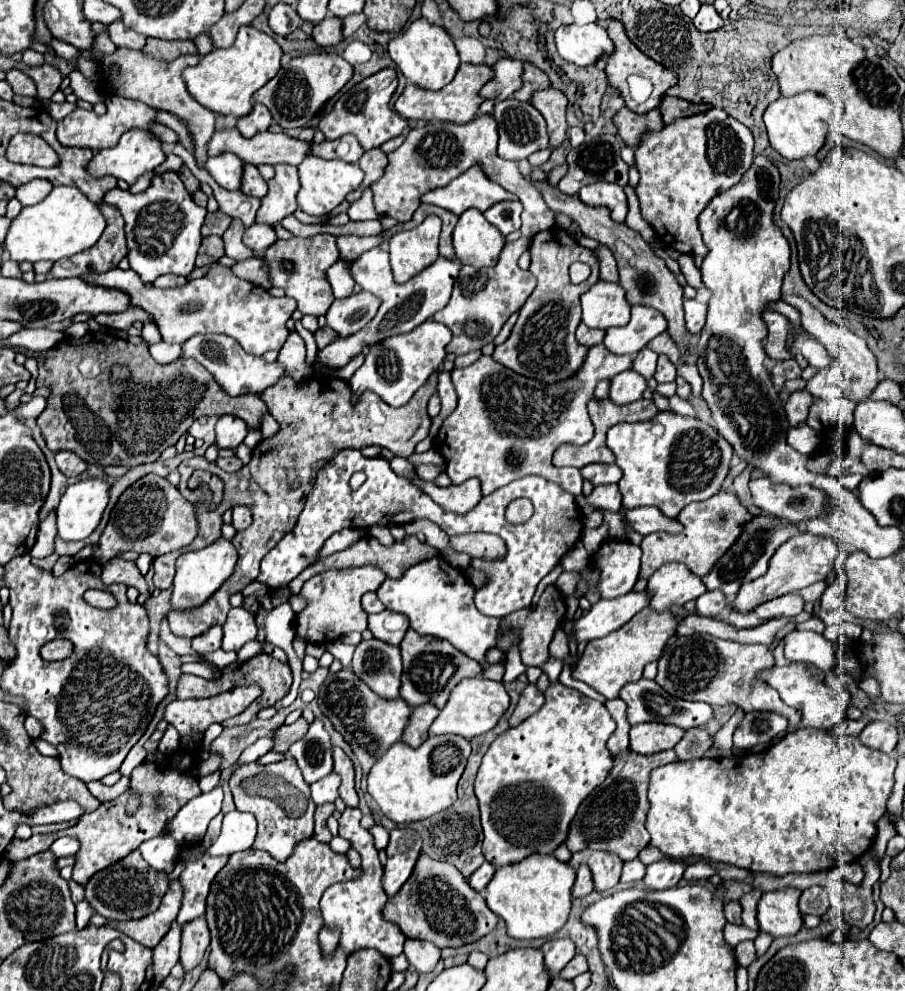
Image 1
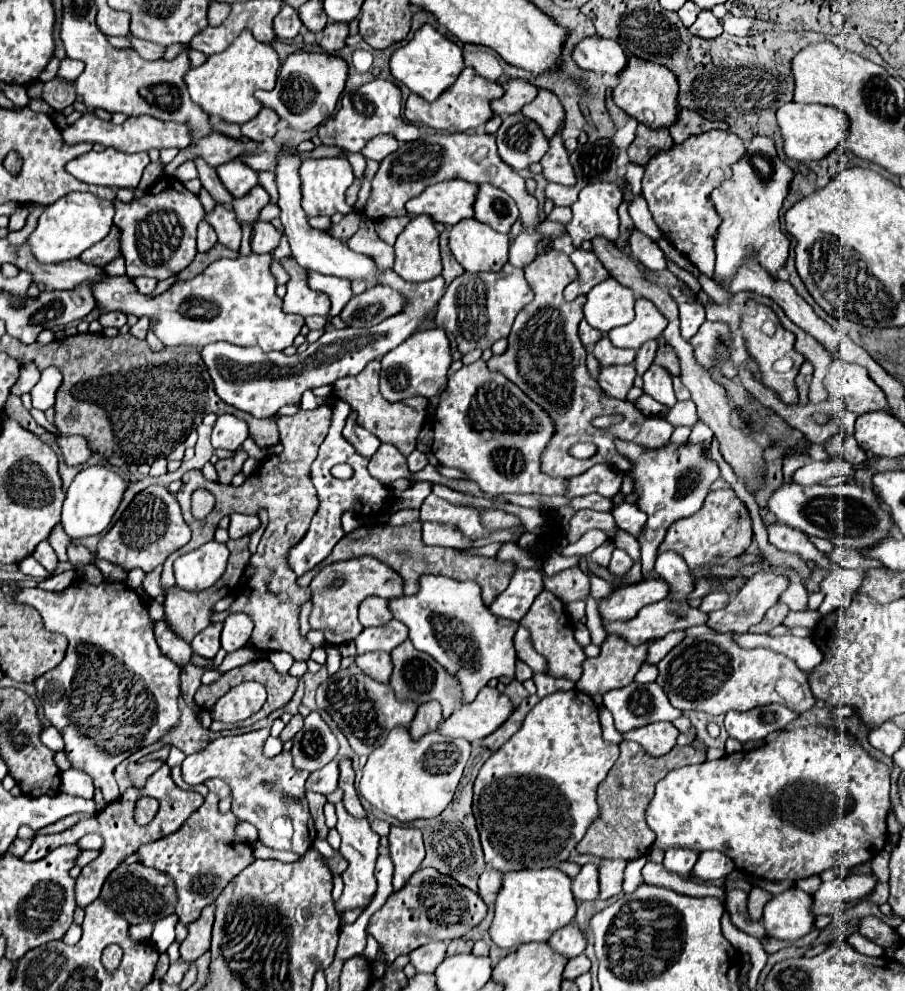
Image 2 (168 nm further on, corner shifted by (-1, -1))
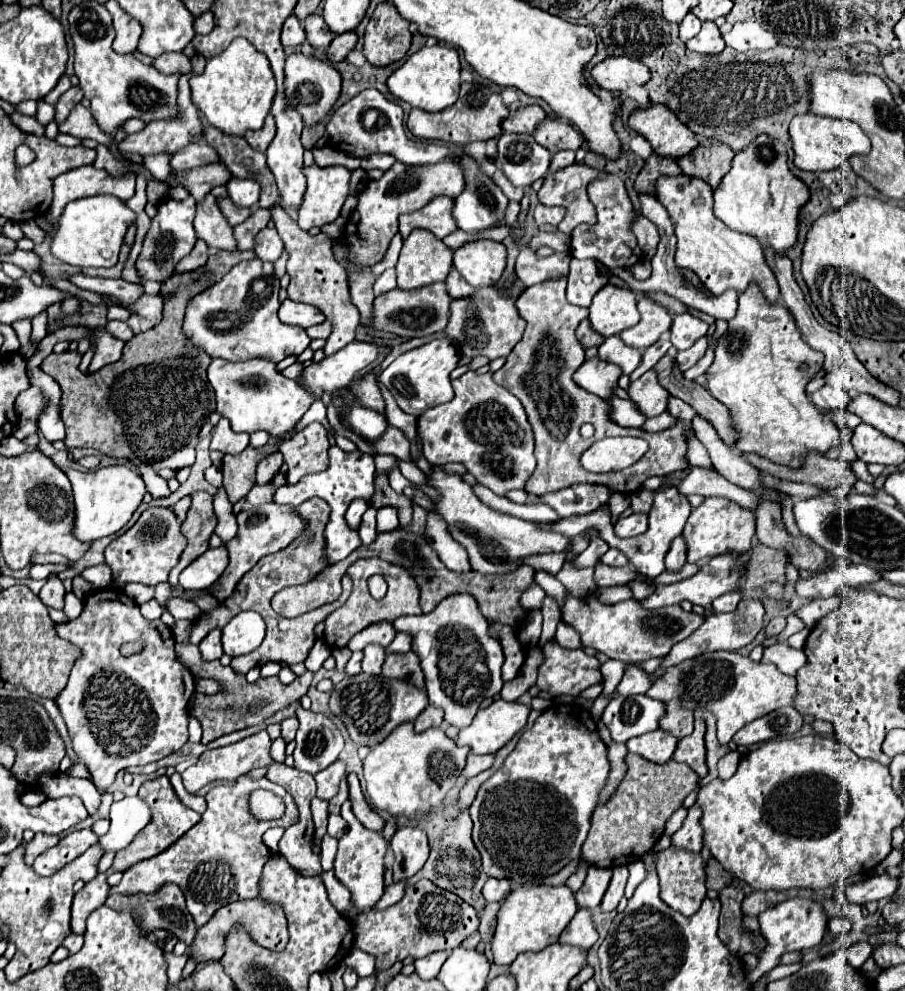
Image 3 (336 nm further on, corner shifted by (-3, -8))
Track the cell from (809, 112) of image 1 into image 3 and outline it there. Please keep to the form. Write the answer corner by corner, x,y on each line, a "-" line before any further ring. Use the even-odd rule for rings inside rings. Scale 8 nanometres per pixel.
814,113
798,115
790,121
790,139
794,145
794,165
802,171
812,171
812,173
832,171
842,163
846,163
852,155
870,153
870,139
856,123
844,119
820,117

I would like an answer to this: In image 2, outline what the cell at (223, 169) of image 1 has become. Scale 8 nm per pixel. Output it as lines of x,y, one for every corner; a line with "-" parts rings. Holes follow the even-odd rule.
232,160
228,164
220,164
216,168
216,172
218,172
218,178
224,184
224,188
234,198
244,196
246,192
250,192
258,184
256,172
250,166
246,166
244,162
240,162
240,160

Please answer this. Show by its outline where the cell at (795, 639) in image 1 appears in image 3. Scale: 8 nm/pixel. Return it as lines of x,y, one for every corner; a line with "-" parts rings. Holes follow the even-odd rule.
776,643
764,649
762,663
772,663
786,675
796,675
798,669
806,663
806,655
804,651
798,651
788,643

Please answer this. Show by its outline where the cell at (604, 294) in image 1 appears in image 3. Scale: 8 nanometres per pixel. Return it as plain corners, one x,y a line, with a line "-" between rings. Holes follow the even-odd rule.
608,283
596,293
590,305
592,329
602,337
618,335
638,321
640,313
636,307
636,293
628,287
616,287

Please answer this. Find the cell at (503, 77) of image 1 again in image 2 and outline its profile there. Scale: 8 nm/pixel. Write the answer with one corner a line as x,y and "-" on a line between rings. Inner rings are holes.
512,78
506,82
506,92
502,98
492,100
492,110
494,114
514,114
520,112
524,104
532,102
538,94
536,86
532,86
528,80
520,80
520,78

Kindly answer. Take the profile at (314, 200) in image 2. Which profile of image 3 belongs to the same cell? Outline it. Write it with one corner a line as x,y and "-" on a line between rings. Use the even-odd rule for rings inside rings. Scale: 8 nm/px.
318,167
304,169
306,193
298,209
298,227
308,231
310,227
322,227
332,223
344,205
350,189
352,171
346,167

